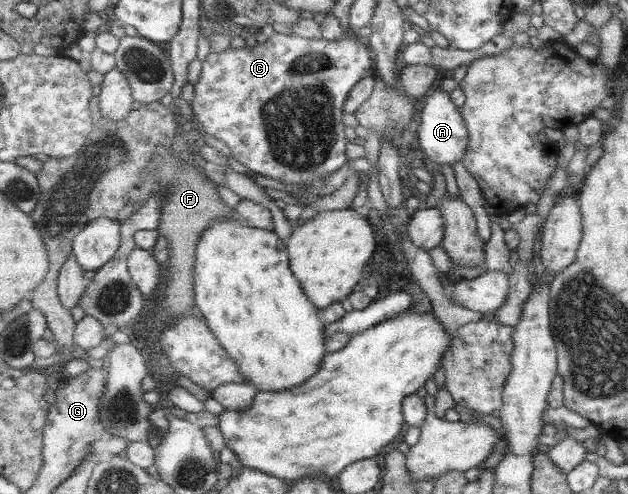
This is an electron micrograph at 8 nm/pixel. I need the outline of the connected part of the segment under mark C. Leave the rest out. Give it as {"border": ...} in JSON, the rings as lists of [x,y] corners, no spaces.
{"border":[[[276,32],[262,44],[248,40],[246,45],[239,50],[234,50],[234,48],[228,48],[224,51],[210,50],[206,59],[202,61],[202,72],[197,84],[194,85],[194,96],[191,103],[192,111],[194,111],[196,119],[202,125],[202,129],[214,138],[223,141],[231,149],[232,156],[249,170],[264,177],[287,181],[287,183],[320,182],[320,177],[330,176],[334,171],[338,171],[349,159],[346,156],[346,145],[350,141],[346,139],[344,123],[342,123],[342,117],[344,117],[345,113],[345,101],[349,99],[354,86],[367,75],[373,73],[374,65],[375,62],[370,57],[370,50],[364,47],[356,36],[343,34],[340,39],[330,41],[324,37],[322,39],[310,39],[296,33],[282,34]]]}

